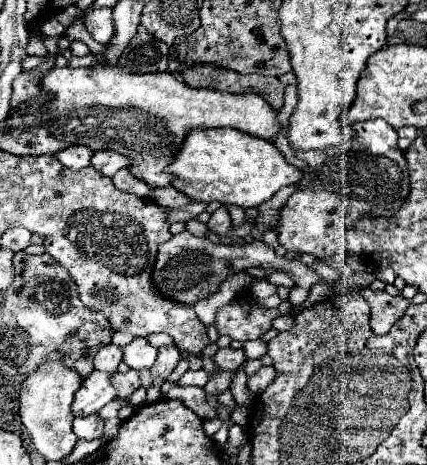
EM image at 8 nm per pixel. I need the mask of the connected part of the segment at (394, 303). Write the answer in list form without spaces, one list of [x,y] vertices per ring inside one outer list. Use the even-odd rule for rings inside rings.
[[[355,287],[347,291],[347,295],[361,295],[369,307],[371,307],[371,329],[373,333],[387,333],[391,325],[399,319],[399,315],[405,315],[409,301],[403,297],[393,297],[385,291],[371,291],[369,287]]]

